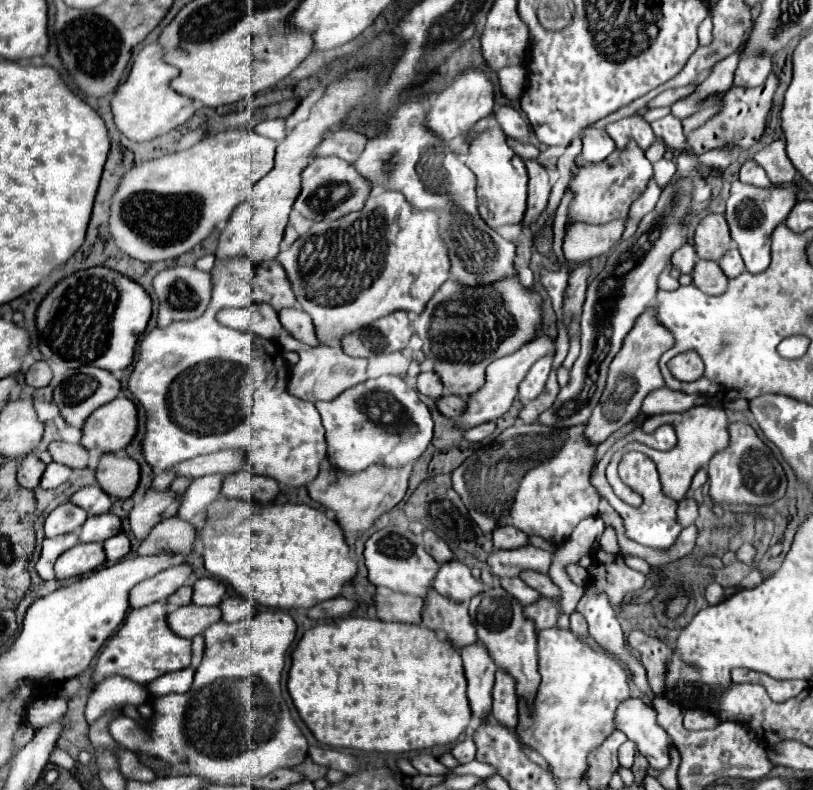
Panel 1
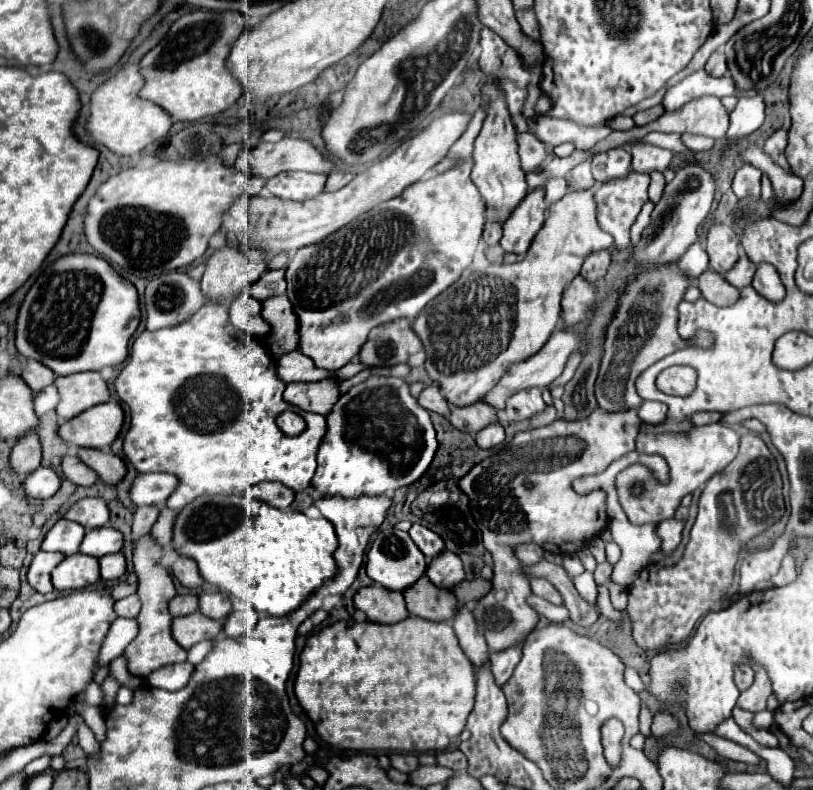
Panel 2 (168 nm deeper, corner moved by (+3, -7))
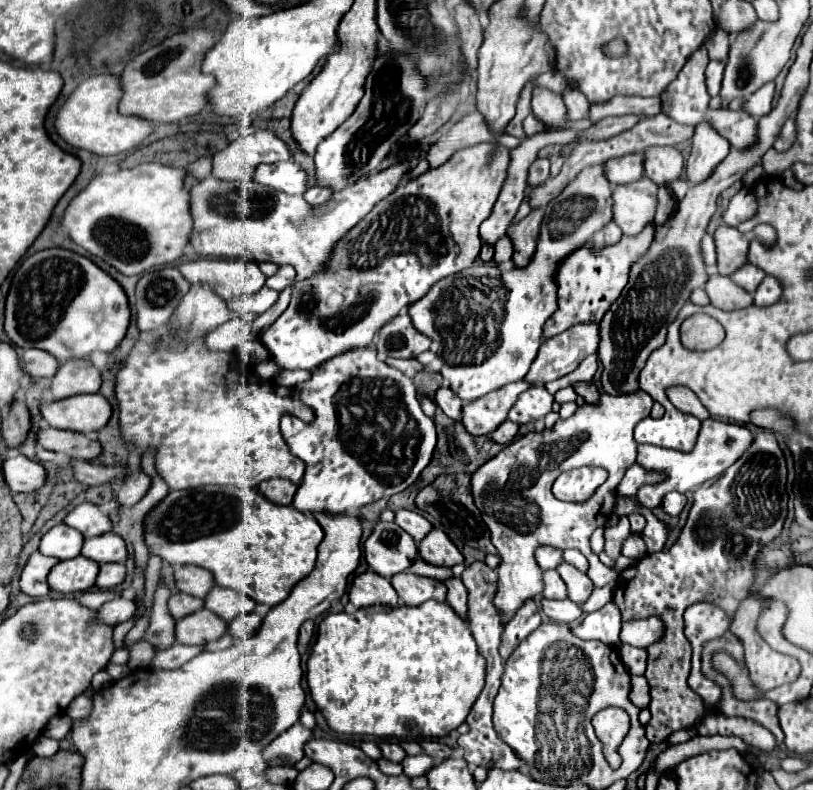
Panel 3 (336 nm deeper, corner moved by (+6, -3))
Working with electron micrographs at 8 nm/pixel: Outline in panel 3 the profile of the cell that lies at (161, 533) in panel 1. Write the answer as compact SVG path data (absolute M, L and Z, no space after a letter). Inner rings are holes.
M196 565L176 567L174 576L177 589L194 597L204 597L214 585L210 571Z

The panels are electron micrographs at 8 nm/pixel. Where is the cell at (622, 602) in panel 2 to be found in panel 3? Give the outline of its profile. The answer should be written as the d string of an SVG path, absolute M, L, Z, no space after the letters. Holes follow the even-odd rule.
M608 601L602 609L588 613L588 621L582 621L572 629L572 633L582 639L600 639L612 647L620 647L620 623L620 609L612 601Z

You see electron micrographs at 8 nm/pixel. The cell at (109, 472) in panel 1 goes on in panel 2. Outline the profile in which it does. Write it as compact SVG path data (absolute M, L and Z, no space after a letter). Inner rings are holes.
M77 449L77 457L91 467L93 471L97 471L99 479L111 485L117 485L119 479L125 477L125 465L123 461L113 455L111 451L103 451L103 449Z

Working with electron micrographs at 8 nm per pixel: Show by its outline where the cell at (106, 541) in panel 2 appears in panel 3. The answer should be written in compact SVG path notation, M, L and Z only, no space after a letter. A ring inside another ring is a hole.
M104 533L98 537L84 539L82 555L88 559L96 559L96 563L124 563L126 545L120 535Z

